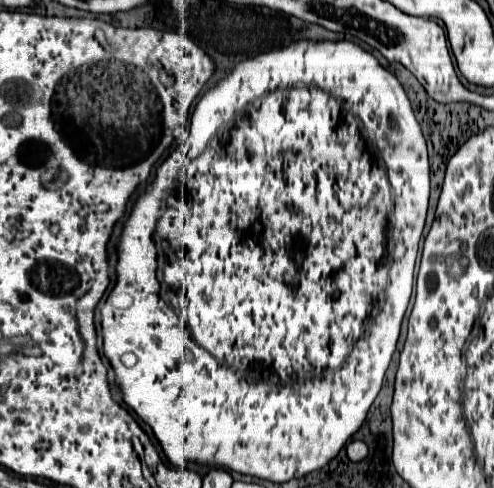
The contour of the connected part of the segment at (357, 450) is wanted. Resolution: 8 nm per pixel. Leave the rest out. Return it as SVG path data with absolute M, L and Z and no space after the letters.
M349 443L347 445L347 455L351 461L363 461L367 457L369 449L365 443Z

